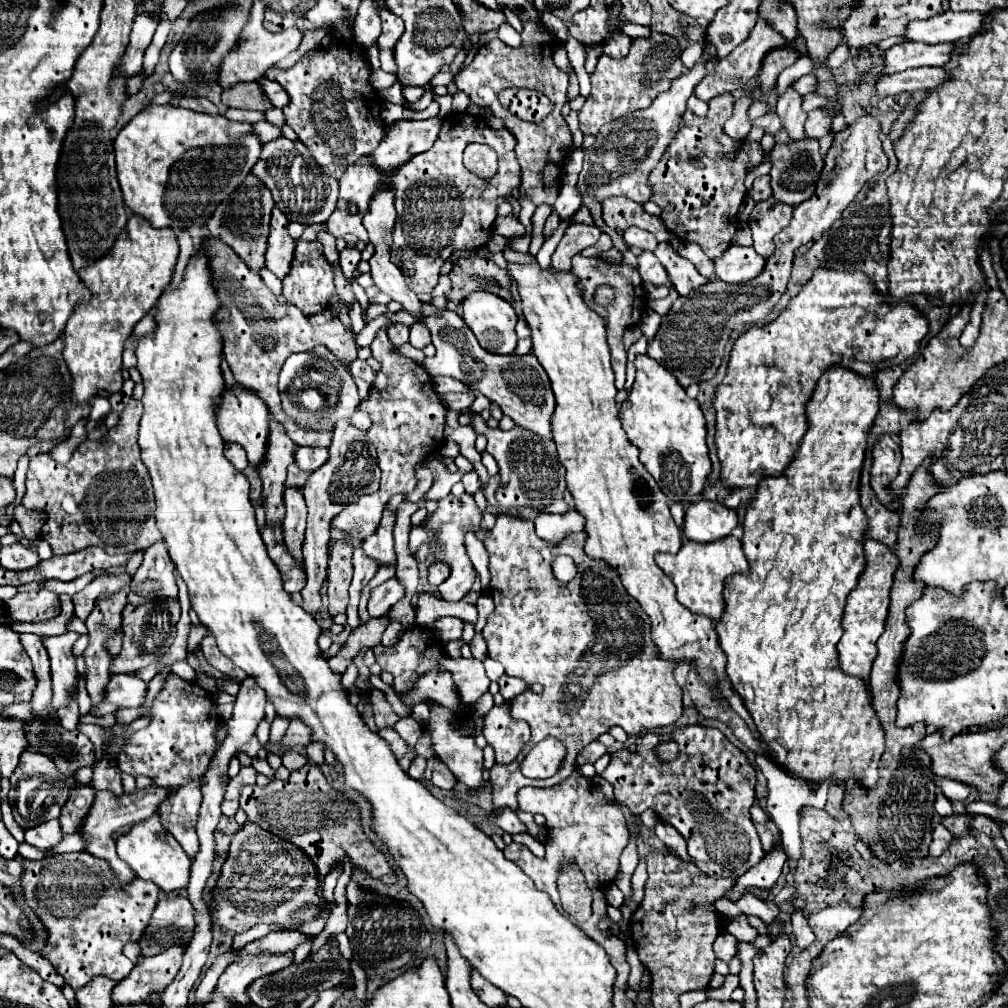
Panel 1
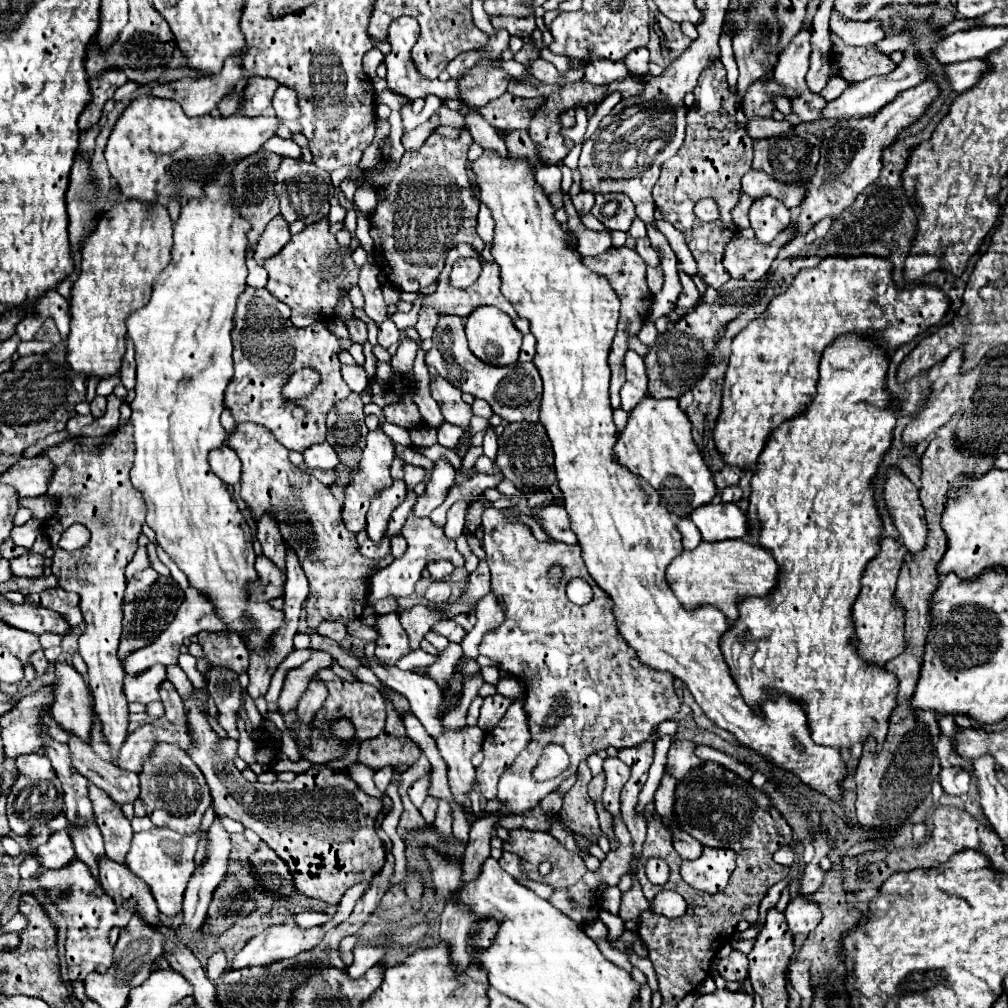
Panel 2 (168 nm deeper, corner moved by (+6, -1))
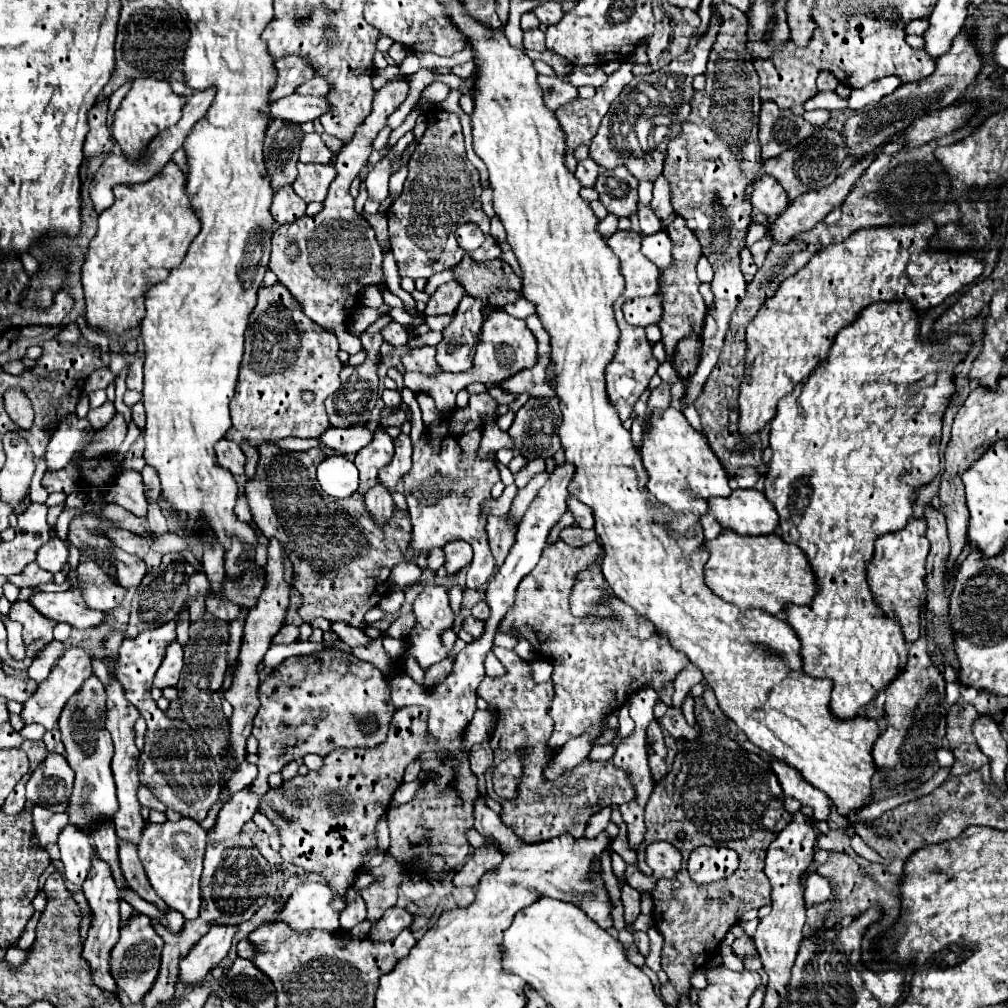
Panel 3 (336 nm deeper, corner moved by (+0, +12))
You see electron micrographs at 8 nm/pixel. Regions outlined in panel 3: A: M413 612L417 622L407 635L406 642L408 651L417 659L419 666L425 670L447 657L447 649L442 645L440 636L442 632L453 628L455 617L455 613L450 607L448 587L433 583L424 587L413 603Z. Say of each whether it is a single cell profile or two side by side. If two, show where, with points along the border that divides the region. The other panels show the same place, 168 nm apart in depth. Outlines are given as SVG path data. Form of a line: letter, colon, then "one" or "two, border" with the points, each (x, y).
A: one

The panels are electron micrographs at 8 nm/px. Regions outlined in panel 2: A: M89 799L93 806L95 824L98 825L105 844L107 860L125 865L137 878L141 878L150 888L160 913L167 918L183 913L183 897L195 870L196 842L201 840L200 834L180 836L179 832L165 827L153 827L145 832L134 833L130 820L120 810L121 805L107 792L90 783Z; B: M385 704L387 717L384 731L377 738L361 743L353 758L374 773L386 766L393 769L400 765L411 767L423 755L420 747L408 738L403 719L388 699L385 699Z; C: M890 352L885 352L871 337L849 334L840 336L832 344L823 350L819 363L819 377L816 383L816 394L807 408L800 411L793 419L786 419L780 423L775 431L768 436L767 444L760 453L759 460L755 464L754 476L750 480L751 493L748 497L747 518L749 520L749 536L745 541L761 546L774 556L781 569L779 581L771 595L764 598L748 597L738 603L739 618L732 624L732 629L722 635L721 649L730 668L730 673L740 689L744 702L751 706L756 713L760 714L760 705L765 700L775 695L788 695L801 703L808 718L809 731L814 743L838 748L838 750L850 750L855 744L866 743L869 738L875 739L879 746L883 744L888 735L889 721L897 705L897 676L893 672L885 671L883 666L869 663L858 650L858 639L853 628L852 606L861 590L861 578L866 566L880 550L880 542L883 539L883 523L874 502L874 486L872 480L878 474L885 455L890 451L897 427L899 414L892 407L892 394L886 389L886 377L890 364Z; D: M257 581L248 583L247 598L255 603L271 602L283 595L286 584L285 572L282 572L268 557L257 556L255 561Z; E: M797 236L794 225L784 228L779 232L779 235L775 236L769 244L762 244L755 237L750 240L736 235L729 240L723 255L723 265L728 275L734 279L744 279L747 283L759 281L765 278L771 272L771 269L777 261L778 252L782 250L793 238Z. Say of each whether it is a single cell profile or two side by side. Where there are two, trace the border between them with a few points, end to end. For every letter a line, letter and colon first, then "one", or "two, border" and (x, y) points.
A: two, border (135, 833), (131, 838), (130, 847), (125, 856), (125, 865)
B: one
C: one
D: one
E: one

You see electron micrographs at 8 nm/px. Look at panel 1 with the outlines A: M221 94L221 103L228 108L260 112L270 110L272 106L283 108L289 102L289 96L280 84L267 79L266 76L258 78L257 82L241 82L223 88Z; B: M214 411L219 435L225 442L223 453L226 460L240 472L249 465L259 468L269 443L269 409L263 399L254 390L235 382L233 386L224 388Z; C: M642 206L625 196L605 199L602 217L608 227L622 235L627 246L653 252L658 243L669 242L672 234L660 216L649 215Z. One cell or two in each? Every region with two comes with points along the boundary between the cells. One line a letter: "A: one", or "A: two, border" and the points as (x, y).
A: two, border (258, 82), (264, 96), (273, 105)
B: two, border (225, 442), (238, 443), (245, 451), (249, 464)
C: two, border (621, 234), (629, 226), (638, 226), (649, 230), (659, 242)

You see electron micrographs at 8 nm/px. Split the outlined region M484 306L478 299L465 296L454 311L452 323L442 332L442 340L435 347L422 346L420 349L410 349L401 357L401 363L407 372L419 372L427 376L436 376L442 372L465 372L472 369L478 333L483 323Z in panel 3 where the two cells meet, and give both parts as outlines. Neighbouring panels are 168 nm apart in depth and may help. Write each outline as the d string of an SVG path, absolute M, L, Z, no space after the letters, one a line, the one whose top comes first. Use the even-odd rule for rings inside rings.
M469 296L463 297L458 304L458 308L453 313L452 323L441 331L442 340L435 346L437 349L435 358L443 372L465 372L472 369L478 333L480 333L483 323L483 310L483 303Z
M422 346L420 349L410 349L401 357L401 363L407 372L419 372L427 376L436 376L443 372L435 358L437 349L432 346Z

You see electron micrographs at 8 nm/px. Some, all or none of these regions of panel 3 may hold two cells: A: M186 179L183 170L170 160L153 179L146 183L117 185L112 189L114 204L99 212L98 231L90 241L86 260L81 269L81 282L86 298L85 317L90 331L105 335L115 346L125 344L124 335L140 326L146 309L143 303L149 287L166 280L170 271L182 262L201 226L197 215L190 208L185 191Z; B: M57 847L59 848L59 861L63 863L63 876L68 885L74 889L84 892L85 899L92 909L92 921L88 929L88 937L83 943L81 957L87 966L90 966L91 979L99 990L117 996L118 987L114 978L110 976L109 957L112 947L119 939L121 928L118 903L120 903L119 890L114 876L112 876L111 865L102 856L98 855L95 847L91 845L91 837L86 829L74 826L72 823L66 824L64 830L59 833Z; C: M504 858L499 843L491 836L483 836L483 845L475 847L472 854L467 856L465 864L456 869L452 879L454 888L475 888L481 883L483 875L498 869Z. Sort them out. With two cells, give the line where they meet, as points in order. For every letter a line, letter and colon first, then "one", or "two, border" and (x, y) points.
A: one
B: two, border (95, 850), (90, 858), (89, 869), (80, 889)
C: one

